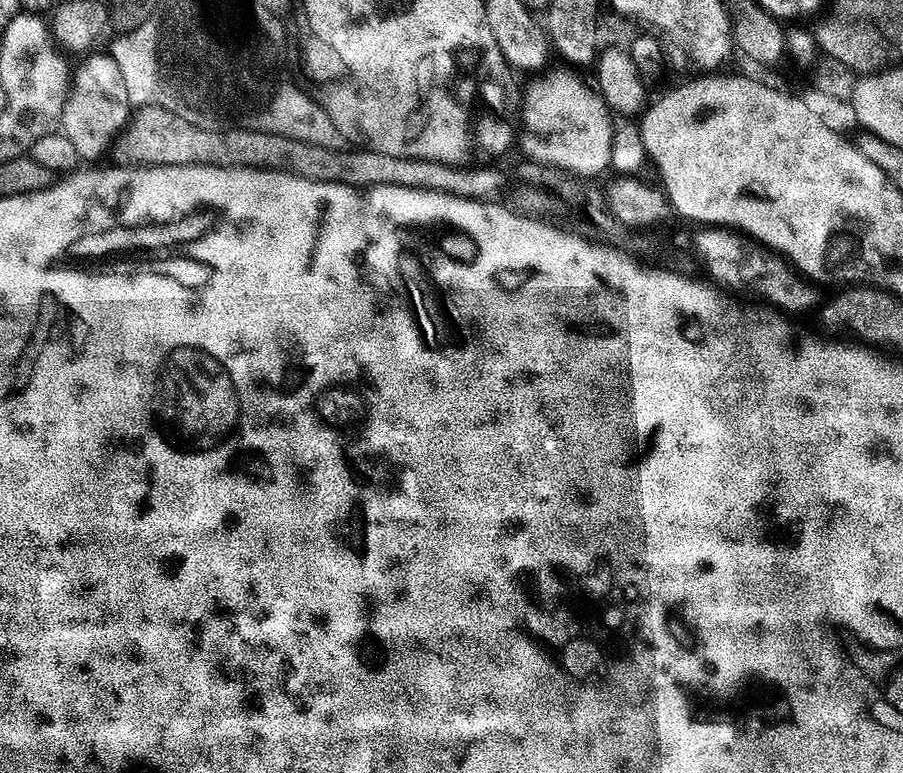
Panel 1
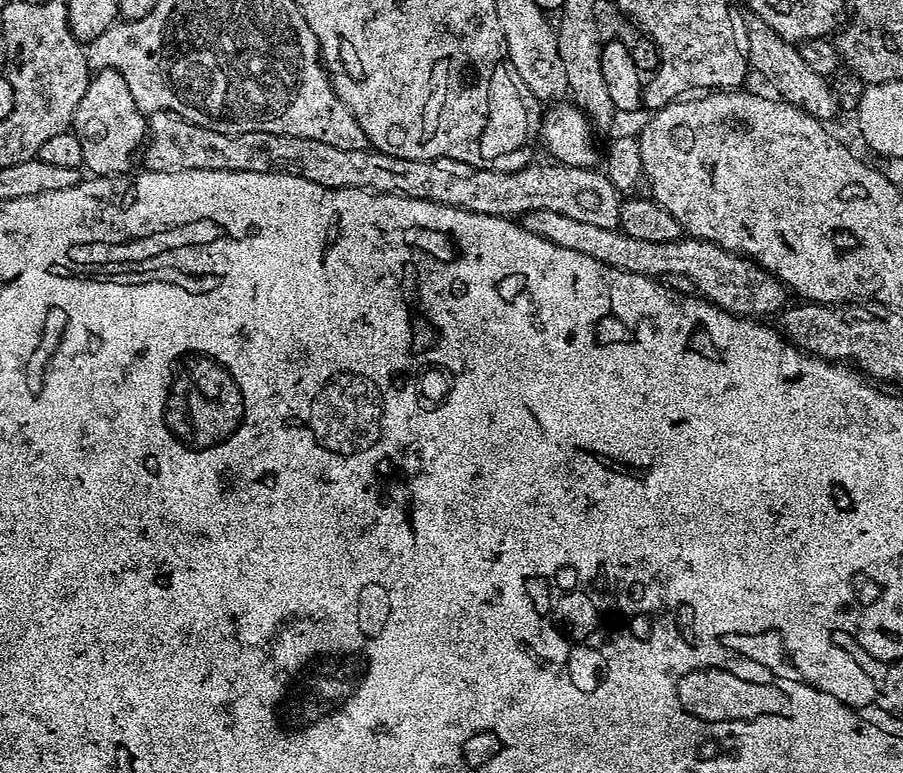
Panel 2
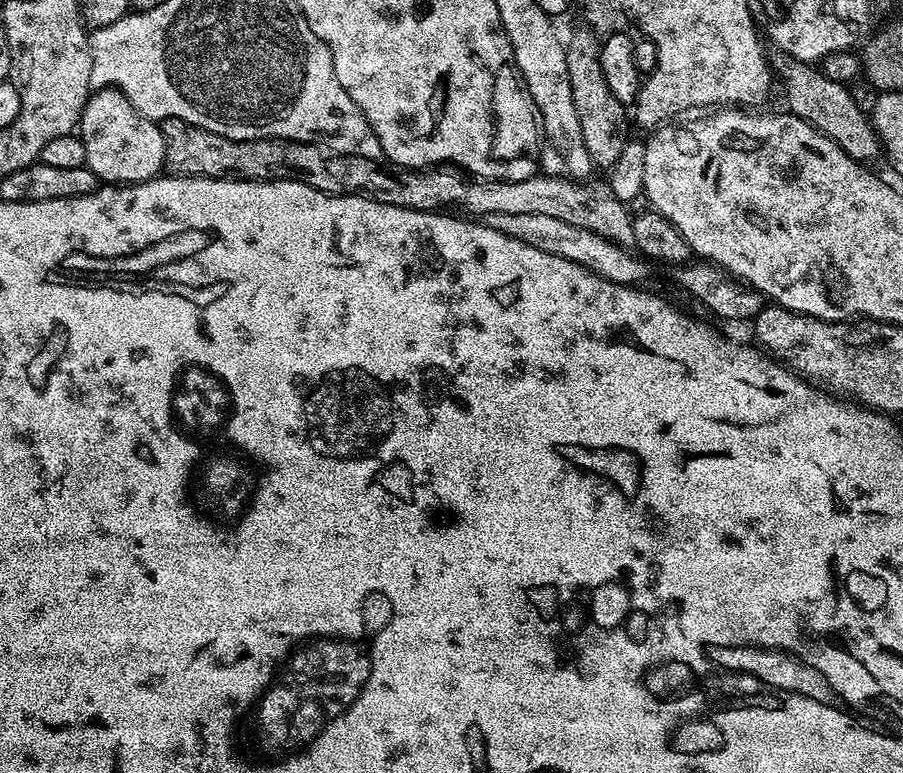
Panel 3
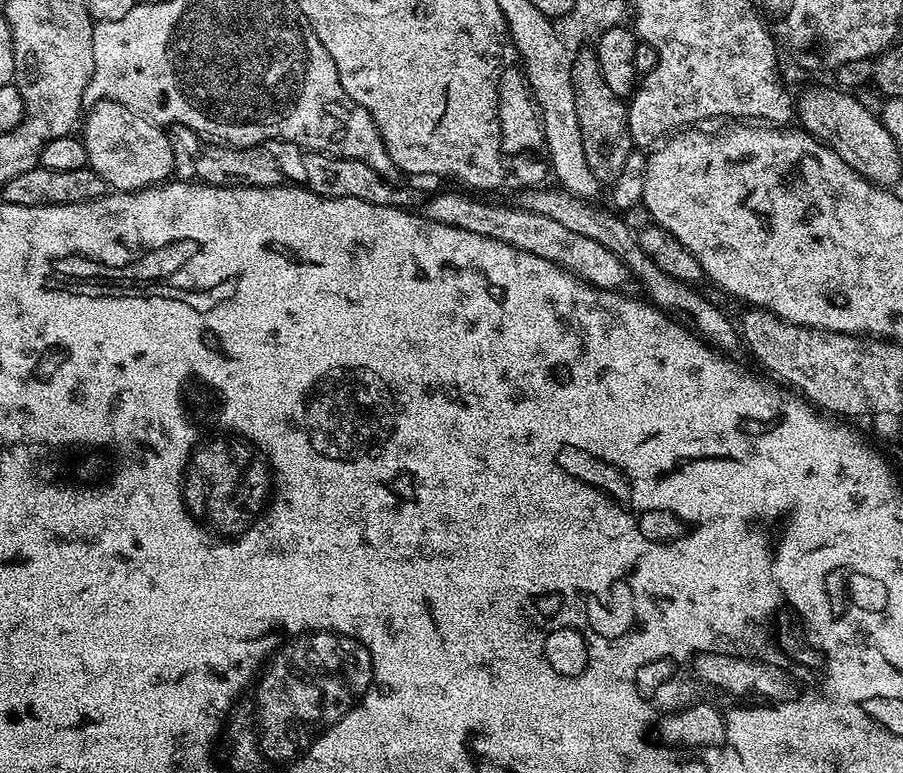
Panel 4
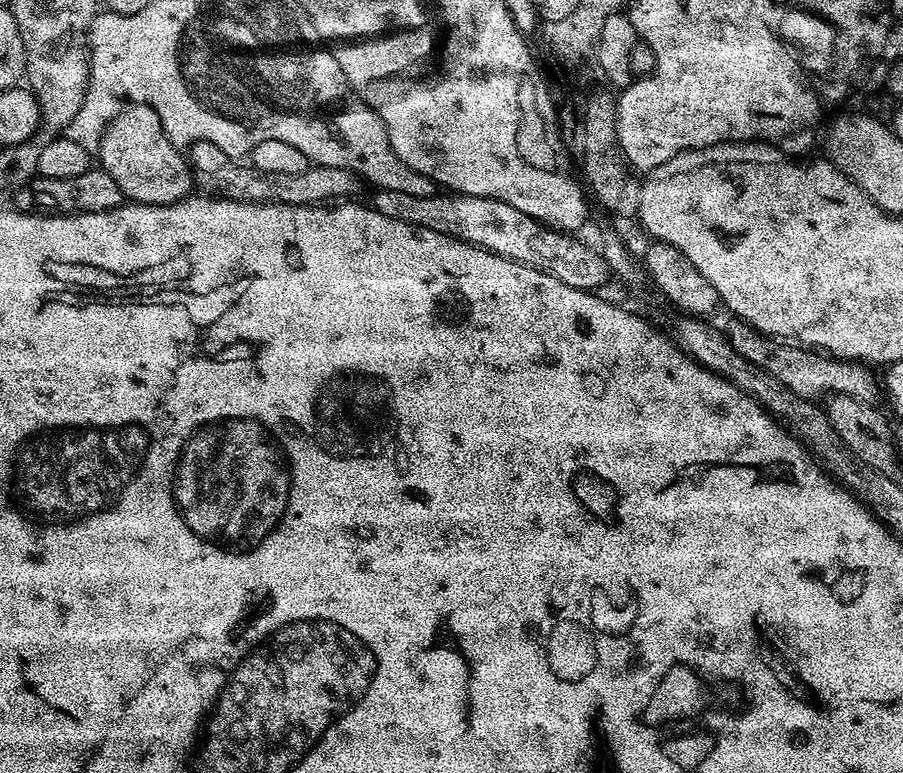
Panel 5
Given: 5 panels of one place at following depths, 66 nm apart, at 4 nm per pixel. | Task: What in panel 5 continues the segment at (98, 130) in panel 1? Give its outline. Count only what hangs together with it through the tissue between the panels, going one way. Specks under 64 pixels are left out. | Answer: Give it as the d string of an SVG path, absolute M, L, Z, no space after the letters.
M129 103L104 126L98 153L99 167L118 182L129 201L138 204L173 204L194 188L194 173L179 147L164 133L158 114L148 104Z

